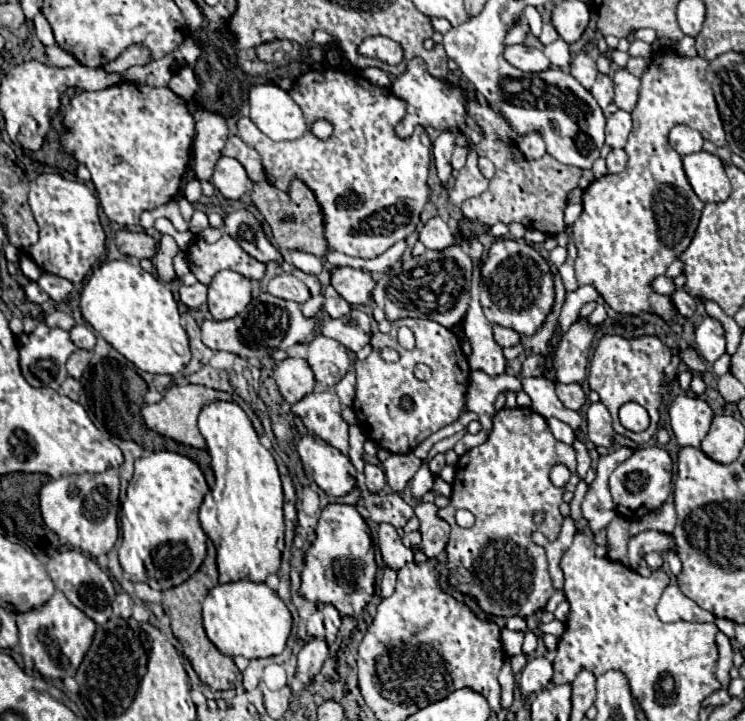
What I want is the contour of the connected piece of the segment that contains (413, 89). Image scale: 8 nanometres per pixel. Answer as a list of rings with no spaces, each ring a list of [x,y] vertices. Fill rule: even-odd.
[[[415,58],[415,60],[409,60],[407,64],[407,72],[401,74],[399,78],[393,80],[393,86],[391,86],[393,94],[401,100],[405,100],[407,104],[407,114],[405,118],[397,124],[397,134],[407,138],[413,128],[419,124],[423,128],[435,128],[435,130],[453,130],[453,132],[463,132],[465,128],[465,112],[467,112],[467,102],[469,100],[475,100],[477,94],[473,88],[467,88],[467,86],[453,86],[445,80],[437,80],[433,78],[427,70],[425,70],[425,64],[423,60]]]

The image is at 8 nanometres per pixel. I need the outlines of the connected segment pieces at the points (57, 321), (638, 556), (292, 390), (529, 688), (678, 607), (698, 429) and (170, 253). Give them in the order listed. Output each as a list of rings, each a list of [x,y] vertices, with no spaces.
[[[55,310],[53,314],[49,314],[49,316],[45,318],[45,324],[47,324],[49,328],[63,328],[63,330],[69,330],[69,328],[75,324],[75,320],[73,320],[69,314]]]
[[[655,530],[639,532],[628,543],[628,559],[632,568],[636,569],[646,554],[649,552],[665,552],[667,548],[673,548],[671,536],[665,536],[665,534],[655,532]]]
[[[285,358],[273,370],[273,378],[285,402],[295,404],[315,388],[315,378],[303,358]]]
[[[531,658],[519,674],[521,700],[529,700],[535,692],[547,688],[553,678],[553,664],[547,658]]]
[[[669,584],[661,594],[657,604],[657,616],[663,622],[711,622],[711,612],[699,608],[693,600],[689,600],[677,584]]]
[[[675,396],[669,408],[671,428],[677,436],[679,446],[699,446],[707,436],[711,426],[713,410],[711,406],[697,396]]]
[[[163,236],[161,242],[159,242],[159,250],[153,258],[155,262],[155,270],[157,270],[157,276],[169,284],[173,278],[175,278],[175,270],[173,270],[173,258],[175,254],[179,252],[179,246],[177,242],[171,238],[171,236]]]

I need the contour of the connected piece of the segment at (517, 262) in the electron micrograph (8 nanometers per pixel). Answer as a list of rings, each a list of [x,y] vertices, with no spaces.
[[[497,240],[481,268],[481,306],[489,322],[511,328],[521,336],[535,334],[553,308],[553,274],[543,256],[525,242]]]

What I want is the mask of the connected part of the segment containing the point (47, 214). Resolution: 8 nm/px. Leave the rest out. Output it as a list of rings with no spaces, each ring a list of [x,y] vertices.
[[[41,174],[31,182],[29,206],[39,224],[39,240],[29,246],[25,254],[31,256],[43,272],[63,276],[81,286],[91,266],[105,252],[105,232],[97,216],[97,198],[83,182],[65,180],[59,174]]]

